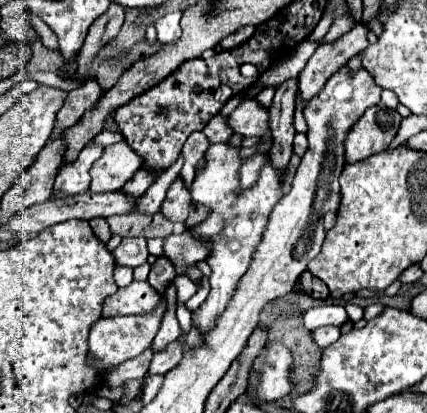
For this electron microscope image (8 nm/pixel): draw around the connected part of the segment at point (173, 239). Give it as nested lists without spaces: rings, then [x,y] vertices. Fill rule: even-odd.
[[[189,230],[183,234],[171,234],[165,238],[163,252],[177,268],[177,274],[185,274],[187,266],[195,266],[199,260],[205,260],[205,244],[201,240],[193,240]]]

